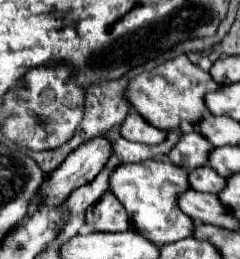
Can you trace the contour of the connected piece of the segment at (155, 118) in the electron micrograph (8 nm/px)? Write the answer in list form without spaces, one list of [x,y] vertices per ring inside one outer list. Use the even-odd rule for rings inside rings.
[[[179,55],[175,59],[169,59],[161,65],[157,65],[151,71],[143,71],[129,79],[129,85],[125,89],[125,97],[129,99],[131,107],[153,127],[169,131],[179,127],[181,121],[197,123],[205,111],[203,97],[209,91],[217,91],[219,85],[211,79],[209,73],[201,71],[197,65],[189,61],[187,55]]]

